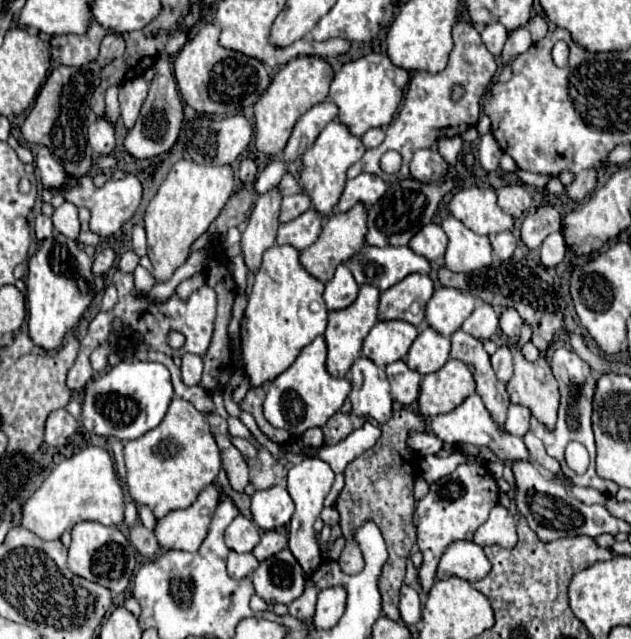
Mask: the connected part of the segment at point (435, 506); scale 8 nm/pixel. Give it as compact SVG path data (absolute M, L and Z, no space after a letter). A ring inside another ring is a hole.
M459 464L455 472L443 476L441 480L429 484L429 492L417 502L417 544L423 554L423 562L417 570L421 582L421 602L427 600L427 594L437 578L437 564L441 554L449 544L459 540L471 540L475 530L485 522L489 510L497 504L499 488L495 478L485 466L479 464Z

